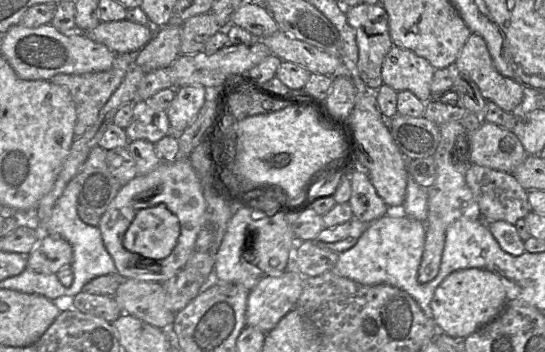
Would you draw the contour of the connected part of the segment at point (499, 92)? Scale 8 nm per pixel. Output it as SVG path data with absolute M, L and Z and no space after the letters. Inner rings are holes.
M471 33L453 68L457 73L469 76L486 101L495 103L506 112L517 112L523 100L523 86L499 73L480 35Z

